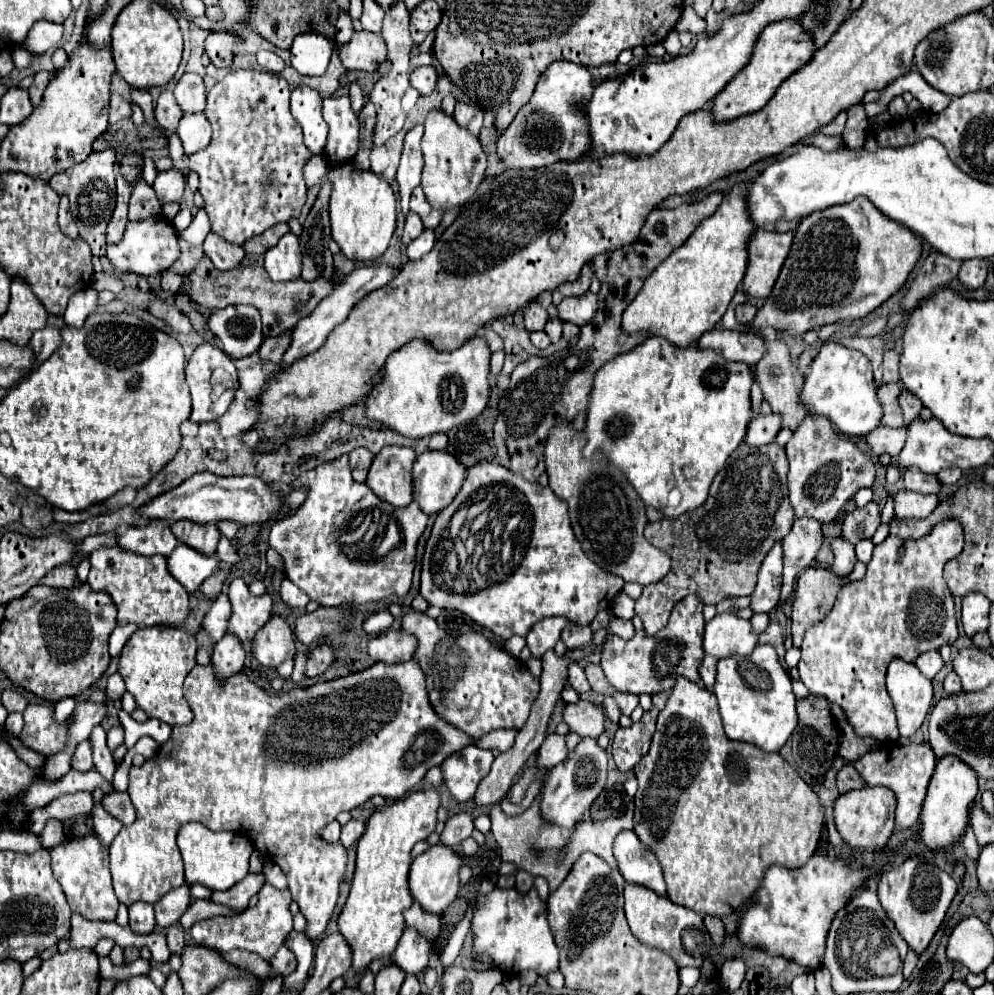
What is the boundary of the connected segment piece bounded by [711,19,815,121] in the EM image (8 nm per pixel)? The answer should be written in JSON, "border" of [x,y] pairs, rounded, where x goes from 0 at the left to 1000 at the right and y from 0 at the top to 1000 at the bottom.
{"border":[[[788,19],[774,23],[760,45],[758,57],[754,65],[749,65],[721,95],[717,104],[717,116],[721,122],[733,122],[752,114],[760,114],[772,106],[772,102],[778,97],[786,81],[794,77],[798,71],[812,65],[820,55],[820,41],[818,37],[808,29],[808,25],[800,19]]]}

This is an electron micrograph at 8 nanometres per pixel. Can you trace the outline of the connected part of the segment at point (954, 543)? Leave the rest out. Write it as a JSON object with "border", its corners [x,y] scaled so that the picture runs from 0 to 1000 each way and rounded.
{"border":[[[949,524],[939,532],[939,536],[927,542],[904,542],[894,538],[886,548],[880,548],[870,580],[846,590],[840,608],[832,616],[832,620],[810,634],[806,646],[806,664],[802,668],[806,684],[818,696],[834,703],[834,707],[842,707],[864,739],[876,739],[890,747],[900,747],[904,743],[898,707],[890,694],[890,674],[898,660],[904,660],[908,664],[921,664],[927,656],[935,652],[945,652],[953,646],[959,648],[963,644],[965,634],[961,608],[949,580],[949,570],[957,562],[961,562],[967,552],[969,536],[963,524]]]}

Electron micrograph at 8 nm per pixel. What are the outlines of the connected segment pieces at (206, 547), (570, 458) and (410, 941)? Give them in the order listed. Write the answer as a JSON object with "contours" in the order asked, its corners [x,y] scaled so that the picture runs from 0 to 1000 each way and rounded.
{"contours":[[[[176,524],[172,528],[172,536],[192,552],[204,556],[204,558],[214,558],[218,552],[218,546],[222,542],[218,528],[198,528],[194,524]]],[[[572,423],[568,427],[558,427],[552,433],[548,447],[552,489],[558,497],[562,497],[562,502],[570,506],[578,540],[582,542],[593,562],[597,562],[605,572],[645,588],[665,584],[675,574],[675,560],[653,548],[647,538],[651,528],[649,506],[643,502],[629,475],[613,467],[605,455],[589,461],[585,457],[589,445],[589,433],[578,433],[576,425]]],[[[407,932],[401,950],[395,958],[395,966],[407,978],[420,980],[430,972],[430,962],[432,962],[432,946],[415,932]]]]}

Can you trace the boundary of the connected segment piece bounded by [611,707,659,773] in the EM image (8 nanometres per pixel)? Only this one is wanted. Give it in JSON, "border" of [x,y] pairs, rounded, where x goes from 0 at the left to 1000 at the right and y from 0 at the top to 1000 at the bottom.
{"border":[[[655,711],[653,715],[647,717],[645,725],[637,727],[633,733],[627,733],[627,731],[621,733],[615,747],[615,757],[623,775],[627,777],[635,775],[645,765],[645,761],[651,759],[655,741],[659,737],[661,719],[663,719],[663,713]]]}

